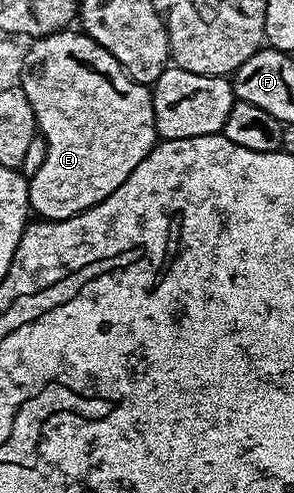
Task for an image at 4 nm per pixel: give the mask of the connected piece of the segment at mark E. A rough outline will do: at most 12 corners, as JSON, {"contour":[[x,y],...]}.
{"contour":[[69,27],[19,86],[44,158],[31,212],[106,199],[158,141],[149,86]]}

